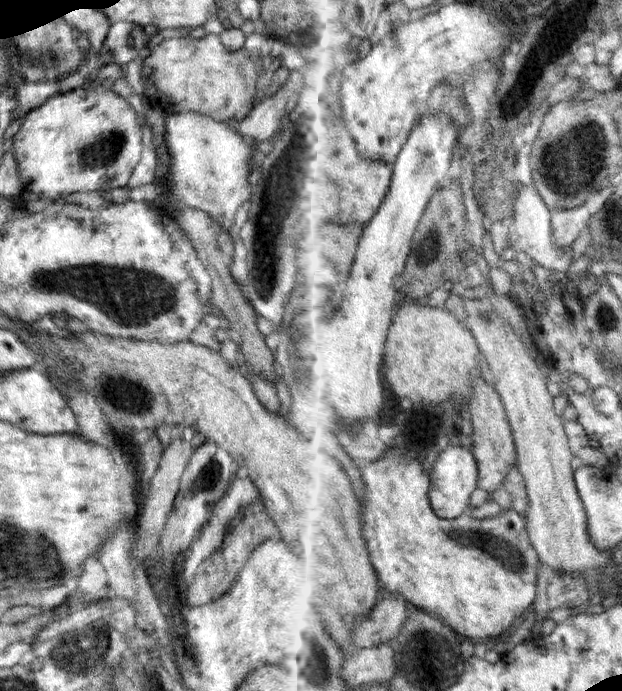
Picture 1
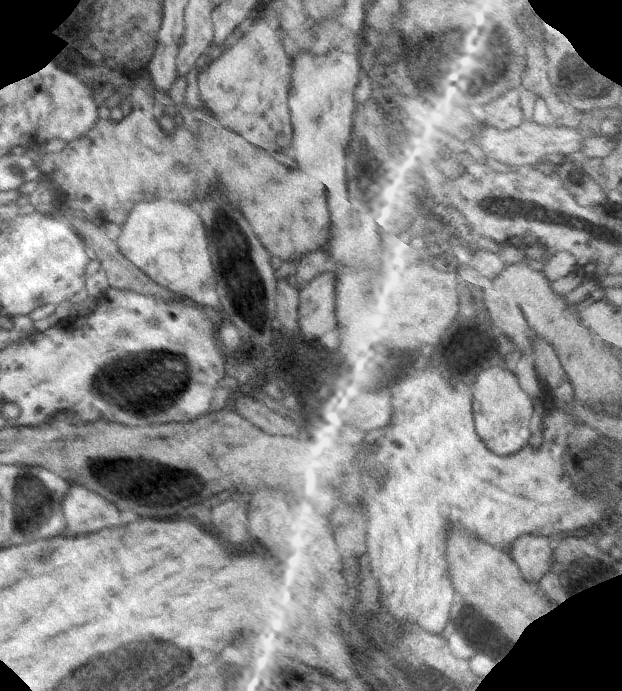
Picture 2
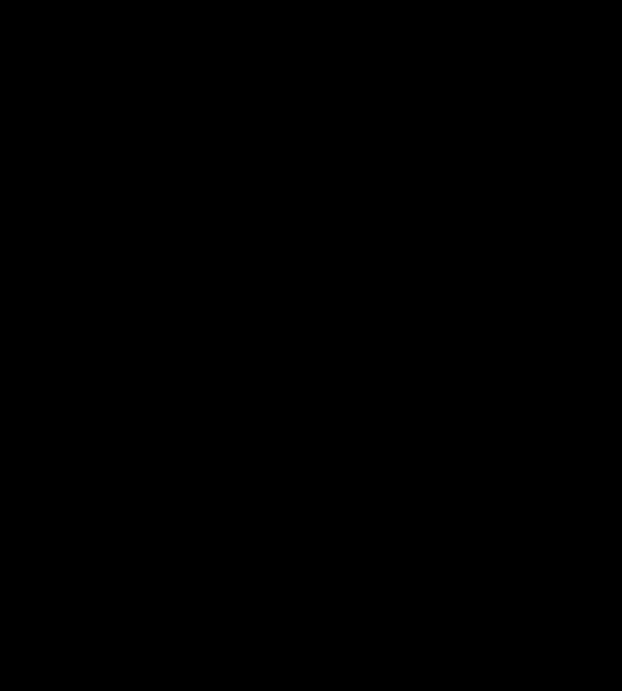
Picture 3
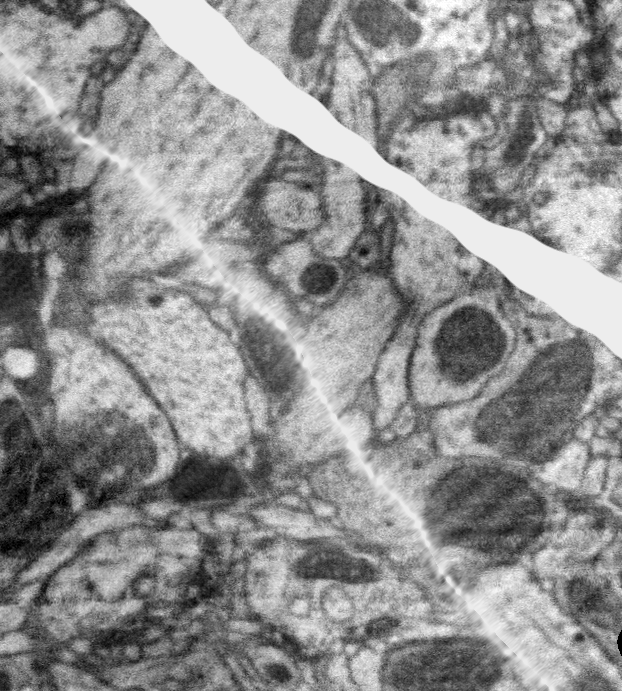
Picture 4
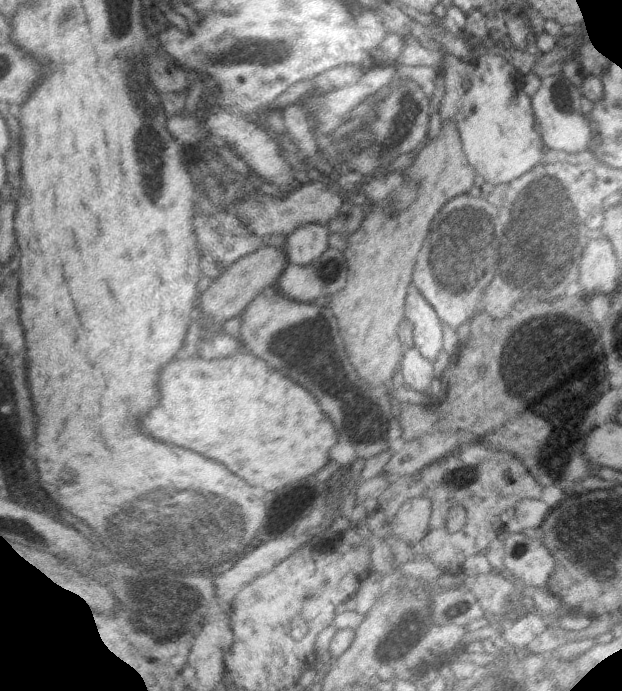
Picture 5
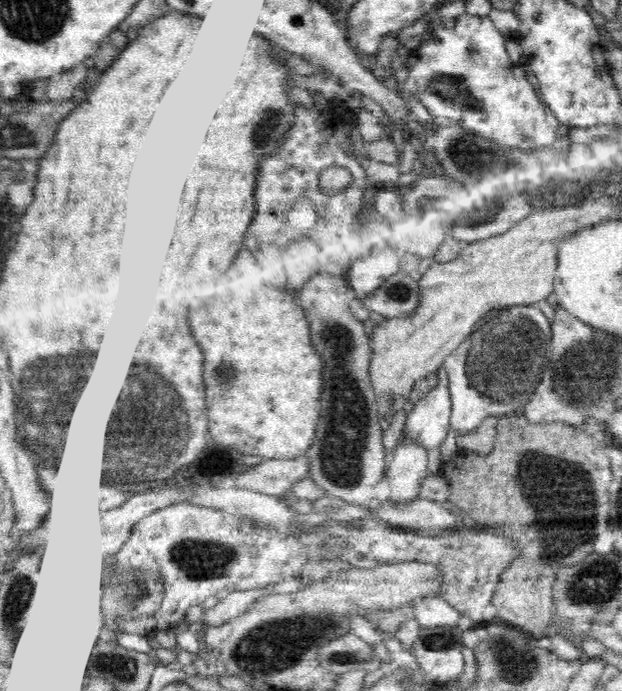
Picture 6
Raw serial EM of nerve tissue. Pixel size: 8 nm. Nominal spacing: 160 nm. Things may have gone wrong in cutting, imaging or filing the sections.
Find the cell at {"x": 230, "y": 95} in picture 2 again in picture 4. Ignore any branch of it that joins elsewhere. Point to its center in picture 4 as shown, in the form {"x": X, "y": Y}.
{"x": 563, "y": 473}

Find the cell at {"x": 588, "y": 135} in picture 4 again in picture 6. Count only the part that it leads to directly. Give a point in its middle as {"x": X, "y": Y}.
{"x": 598, "y": 274}

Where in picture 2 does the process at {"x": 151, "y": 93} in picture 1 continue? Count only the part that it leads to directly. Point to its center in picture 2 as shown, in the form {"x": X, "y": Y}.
{"x": 106, "y": 174}

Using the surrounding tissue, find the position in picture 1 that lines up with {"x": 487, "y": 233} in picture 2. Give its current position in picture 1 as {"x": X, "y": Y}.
{"x": 511, "y": 326}

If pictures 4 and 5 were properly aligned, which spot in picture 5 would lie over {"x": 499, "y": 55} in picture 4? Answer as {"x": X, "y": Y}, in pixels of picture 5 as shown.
{"x": 350, "y": 6}

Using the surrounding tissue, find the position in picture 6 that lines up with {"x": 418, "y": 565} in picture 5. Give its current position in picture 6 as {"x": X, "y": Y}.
{"x": 316, "y": 599}

